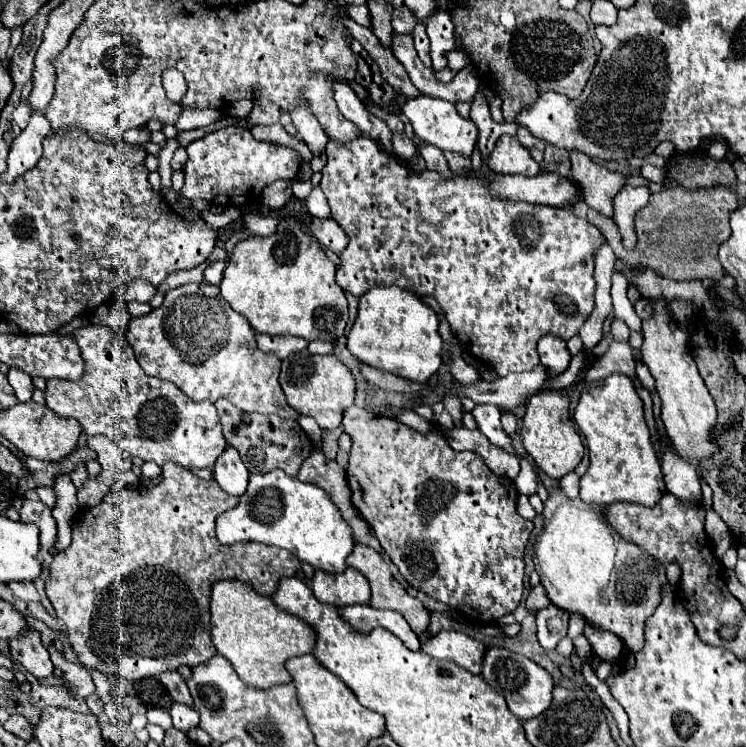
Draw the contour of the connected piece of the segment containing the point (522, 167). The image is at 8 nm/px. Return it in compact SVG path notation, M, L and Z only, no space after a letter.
M502 136L496 142L496 148L488 158L488 168L496 174L536 176L540 172L538 162L518 142L518 138L512 138L512 136Z

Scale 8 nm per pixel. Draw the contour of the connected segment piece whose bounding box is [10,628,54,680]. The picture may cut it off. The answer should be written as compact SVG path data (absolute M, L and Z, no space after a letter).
M30 628L30 632L22 636L22 640L10 640L10 656L12 660L24 664L24 668L38 680L52 676L54 664L50 662L48 650L40 640L40 632L34 628Z

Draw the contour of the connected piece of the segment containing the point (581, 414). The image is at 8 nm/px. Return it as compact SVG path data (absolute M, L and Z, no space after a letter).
M612 374L600 382L590 382L580 396L576 414L580 430L590 448L590 468L580 478L580 500L608 506L614 502L638 502L654 506L666 494L660 460L650 440L644 420L642 400L628 376Z

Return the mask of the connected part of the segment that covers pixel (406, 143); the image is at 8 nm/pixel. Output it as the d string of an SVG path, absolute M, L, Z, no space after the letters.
M394 134L394 150L402 160L410 160L416 154L416 146L406 134Z

